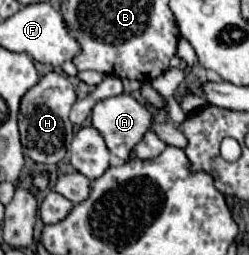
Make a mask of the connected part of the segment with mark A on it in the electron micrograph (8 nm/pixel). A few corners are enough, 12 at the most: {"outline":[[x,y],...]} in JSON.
{"outline":[[130,95],[102,99],[92,125],[120,161],[152,125]]}

